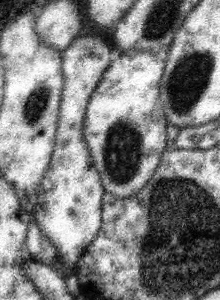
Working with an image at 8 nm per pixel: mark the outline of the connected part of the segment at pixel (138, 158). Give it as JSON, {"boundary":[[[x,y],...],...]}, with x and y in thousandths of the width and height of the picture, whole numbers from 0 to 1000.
{"boundary":[[[577,170],[505,207],[391,350],[373,450],[391,470],[427,557],[445,567],[464,623],[527,657],[614,653],[700,583],[759,497],[759,397],[736,360],[727,277],[755,203],[686,170]]]}

